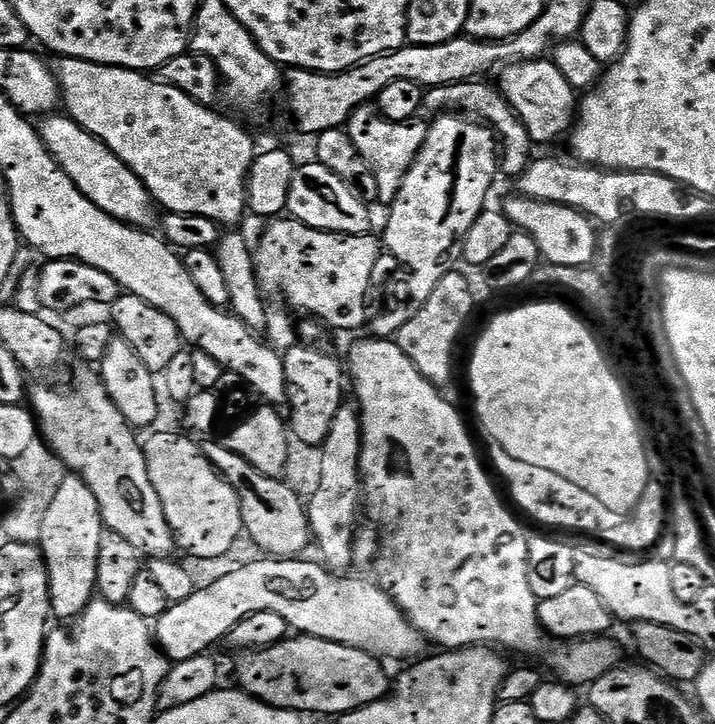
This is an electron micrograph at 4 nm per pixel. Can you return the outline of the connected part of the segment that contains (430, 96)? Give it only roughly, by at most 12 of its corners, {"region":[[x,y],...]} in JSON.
{"region":[[495,83],[429,88],[432,114],[467,114],[498,137],[499,171],[534,159],[530,130]]}

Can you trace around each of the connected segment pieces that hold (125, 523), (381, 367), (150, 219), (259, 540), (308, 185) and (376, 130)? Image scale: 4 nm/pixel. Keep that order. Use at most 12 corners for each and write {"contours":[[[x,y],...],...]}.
{"contours":[[[99,375],[31,389],[44,443],[141,557],[176,537]],[[352,348],[378,583],[444,650],[536,656],[529,533],[445,393]],[[67,114],[45,115],[45,148],[94,206],[148,230],[143,182]],[[219,440],[206,458],[238,494],[244,532],[261,553],[310,548],[305,501]],[[301,163],[291,219],[323,232],[366,236],[372,211],[338,174]],[[359,104],[346,131],[391,206],[422,150],[423,119]]]}

